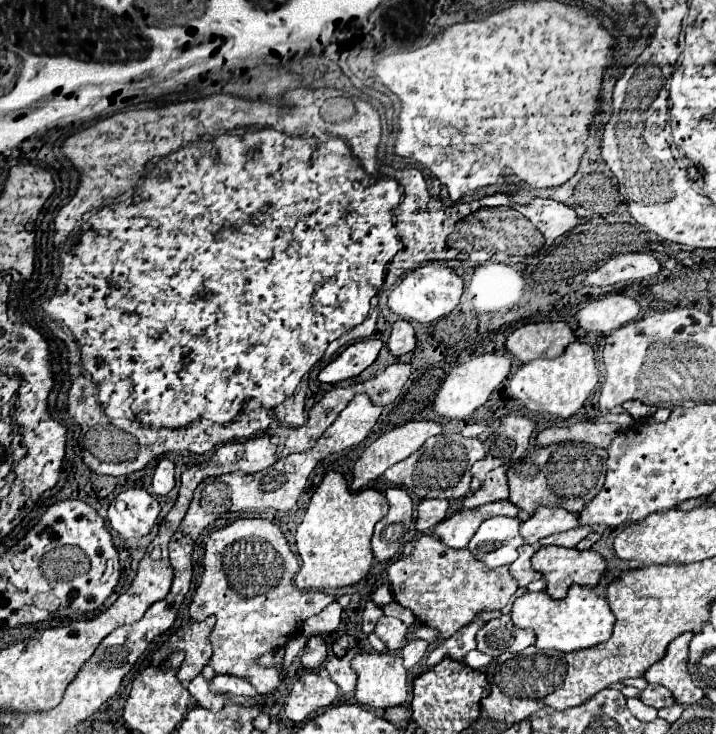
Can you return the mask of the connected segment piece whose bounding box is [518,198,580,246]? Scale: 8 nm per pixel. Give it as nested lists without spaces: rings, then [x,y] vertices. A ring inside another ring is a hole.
[[[534,198],[530,204],[518,206],[518,212],[522,212],[538,228],[538,232],[542,232],[544,244],[548,246],[580,222],[570,206],[548,198]],[[522,208],[526,208],[526,212]]]

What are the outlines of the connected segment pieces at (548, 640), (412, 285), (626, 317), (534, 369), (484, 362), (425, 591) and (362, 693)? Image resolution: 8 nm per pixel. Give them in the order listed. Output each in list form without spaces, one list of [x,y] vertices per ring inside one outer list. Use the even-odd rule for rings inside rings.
[[[578,584],[570,586],[566,598],[562,600],[550,600],[544,596],[544,592],[526,592],[514,600],[510,616],[516,628],[532,630],[536,634],[534,642],[536,648],[540,650],[554,648],[560,652],[582,650],[606,642],[612,636],[612,626],[616,620],[608,608],[608,602],[602,596]]]
[[[432,262],[408,272],[408,276],[388,296],[388,306],[402,320],[430,324],[442,316],[448,316],[458,306],[462,288],[464,288],[462,278],[450,266],[446,266],[444,262]]]
[[[608,294],[604,298],[586,302],[576,314],[582,330],[598,334],[608,334],[636,318],[640,318],[640,304],[622,294]]]
[[[576,340],[574,344],[568,344],[564,354],[554,360],[532,360],[528,364],[522,364],[518,368],[518,374],[510,378],[510,396],[514,400],[520,400],[532,412],[546,412],[566,420],[582,408],[586,398],[596,388],[598,380],[600,372],[592,346]]]
[[[484,354],[478,358],[472,358],[466,364],[458,364],[456,368],[450,370],[446,380],[442,382],[440,390],[436,392],[432,410],[436,416],[446,418],[446,420],[466,420],[478,406],[482,406],[492,390],[508,376],[510,372],[510,358],[508,356],[494,356],[494,354]]]
[[[432,532],[420,536],[412,554],[400,556],[392,562],[386,574],[394,600],[404,608],[410,608],[416,620],[424,626],[440,630],[444,638],[450,638],[462,626],[470,624],[478,610],[502,610],[510,602],[510,596],[518,590],[514,578],[508,574],[508,566],[486,568],[470,554],[468,548],[450,548]]]
[[[366,652],[366,654],[358,654],[352,660],[352,668],[358,674],[358,682],[356,682],[356,690],[354,696],[360,704],[370,706],[370,708],[390,708],[390,706],[398,706],[404,704],[408,698],[408,672],[402,664],[402,658],[398,654],[378,654],[378,652]]]

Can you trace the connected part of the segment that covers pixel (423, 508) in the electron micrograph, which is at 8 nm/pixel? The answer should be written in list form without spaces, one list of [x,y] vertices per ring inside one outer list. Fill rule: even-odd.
[[[422,500],[418,504],[418,518],[416,518],[416,530],[426,532],[432,530],[438,522],[446,518],[448,502],[446,500]]]

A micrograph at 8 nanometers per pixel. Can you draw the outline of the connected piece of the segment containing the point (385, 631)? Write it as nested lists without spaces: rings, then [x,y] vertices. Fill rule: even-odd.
[[[382,616],[376,624],[376,636],[390,648],[390,650],[398,650],[404,644],[404,634],[406,634],[406,624],[398,618],[392,616]]]

